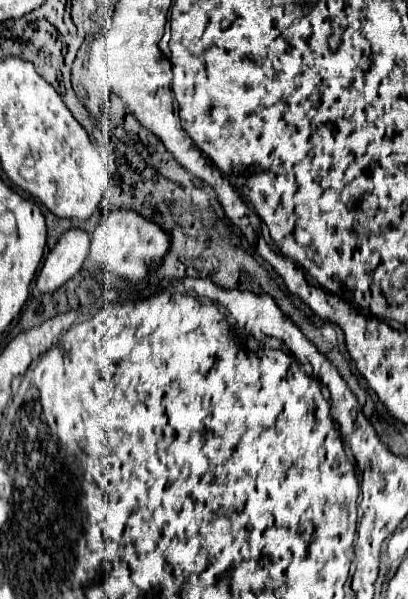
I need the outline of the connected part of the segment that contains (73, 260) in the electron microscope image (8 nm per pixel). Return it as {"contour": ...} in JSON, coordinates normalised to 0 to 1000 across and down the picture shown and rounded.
{"contour":[[[164,381],[140,407],[120,417],[110,427],[96,457],[91,457],[91,477],[100,491],[125,491],[145,477],[154,477],[169,464],[179,464],[218,421],[223,397],[199,381]]]}

